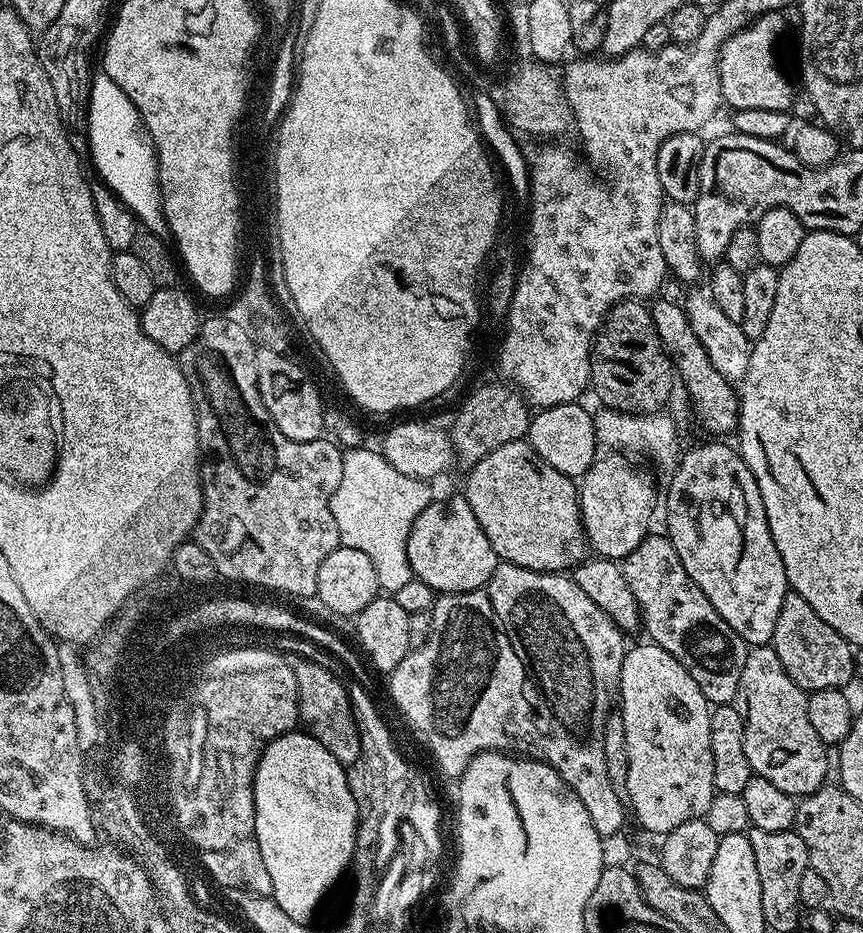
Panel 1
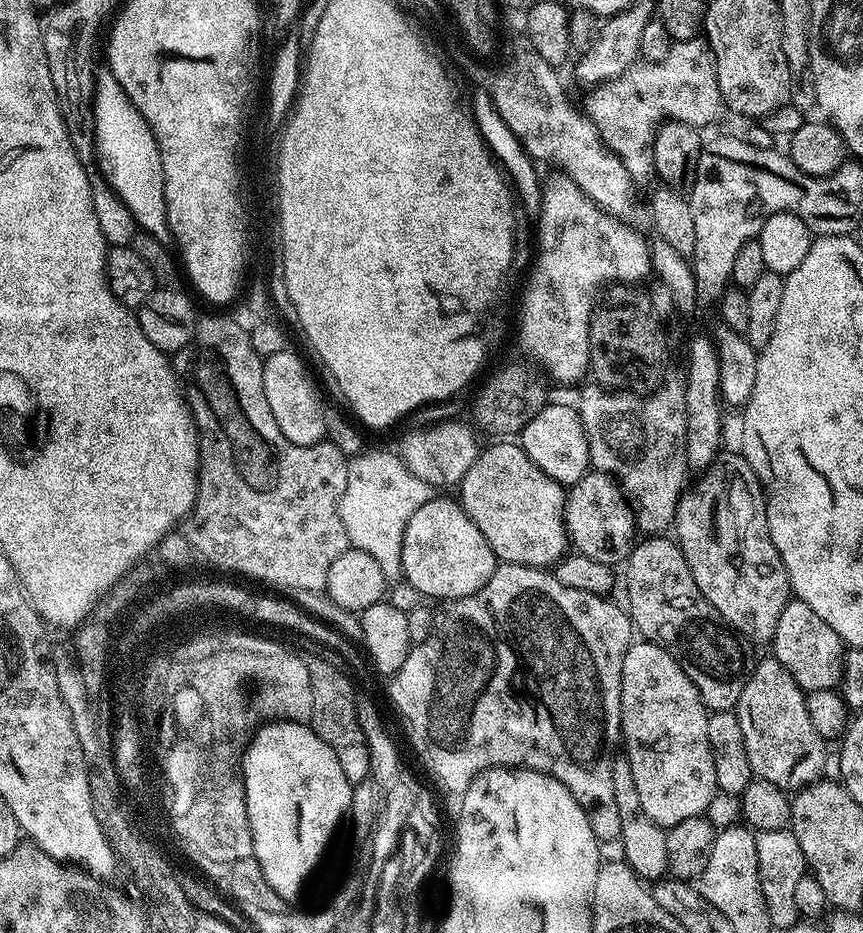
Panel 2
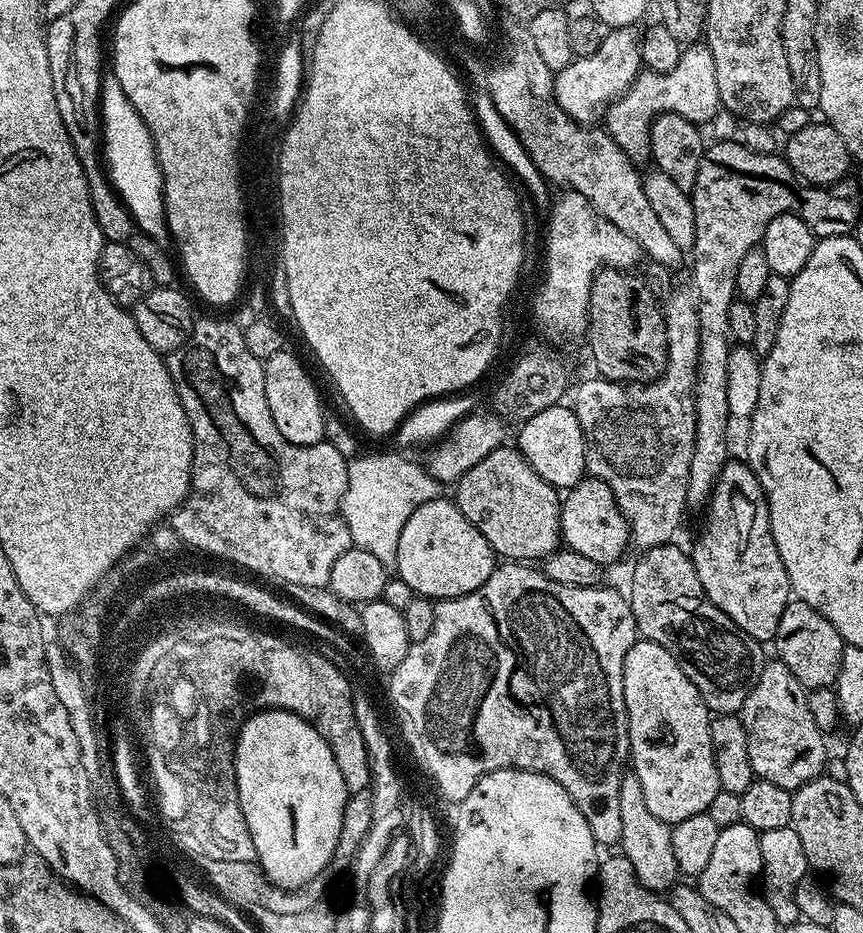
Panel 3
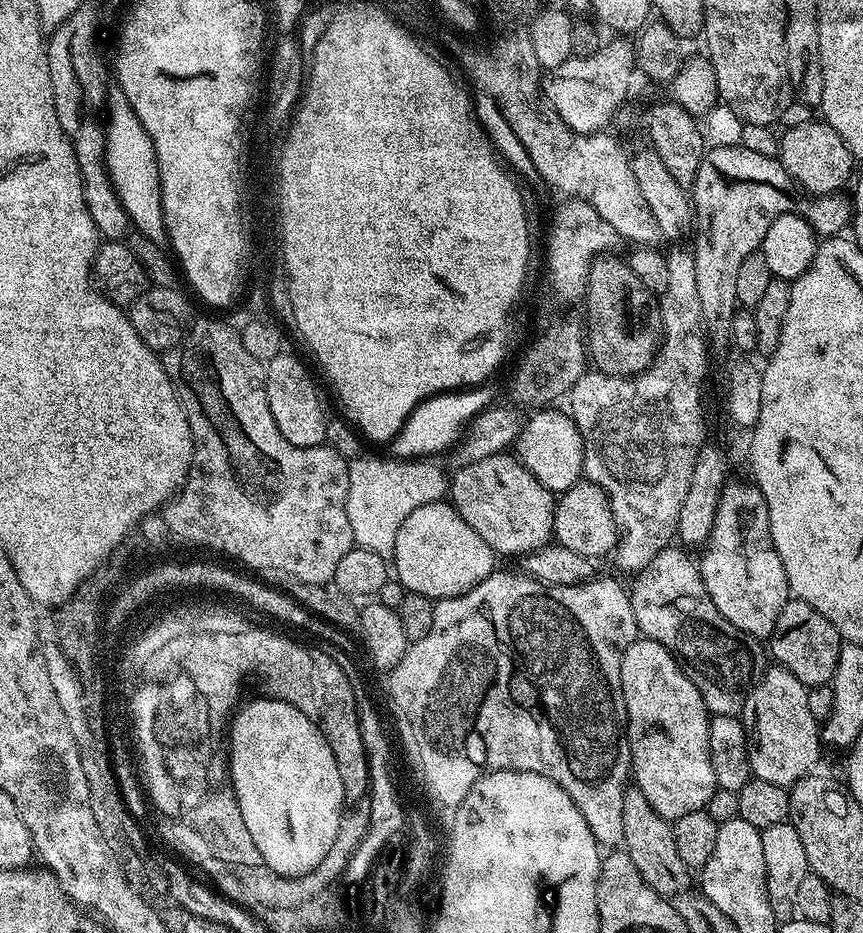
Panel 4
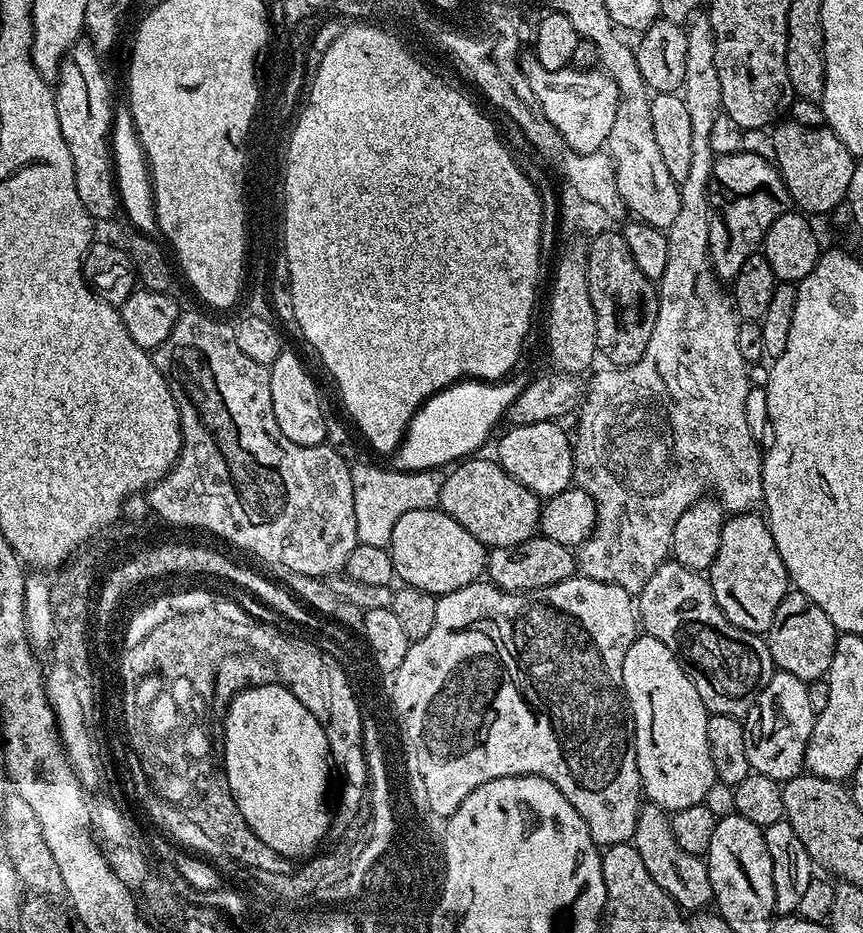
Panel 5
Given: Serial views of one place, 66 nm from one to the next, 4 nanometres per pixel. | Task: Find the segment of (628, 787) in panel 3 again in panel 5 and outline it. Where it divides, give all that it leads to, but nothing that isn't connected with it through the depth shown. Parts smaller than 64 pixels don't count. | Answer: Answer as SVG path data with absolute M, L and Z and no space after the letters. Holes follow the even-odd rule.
M651 802L641 803L636 810L636 825L631 844L638 850L650 878L658 882L662 891L681 910L700 910L712 900L712 887L708 881L708 866L701 857L686 854L674 838L672 818L663 808Z

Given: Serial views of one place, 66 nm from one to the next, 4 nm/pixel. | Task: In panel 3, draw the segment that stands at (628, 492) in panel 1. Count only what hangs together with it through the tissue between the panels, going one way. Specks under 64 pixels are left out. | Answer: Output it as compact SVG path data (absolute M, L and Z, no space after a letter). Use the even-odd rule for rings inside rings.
M585 478L567 489L560 506L560 534L567 551L583 554L602 566L612 564L630 548L628 520L620 513L614 494L606 482Z

